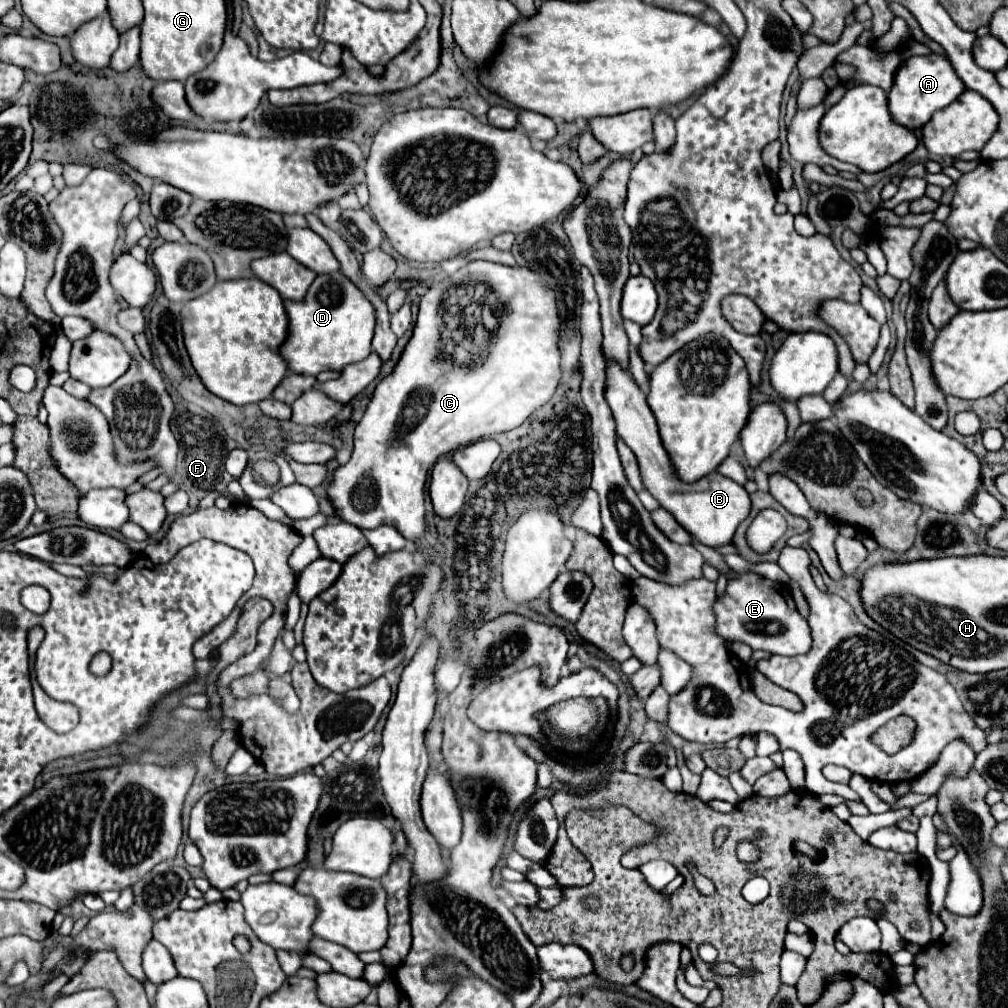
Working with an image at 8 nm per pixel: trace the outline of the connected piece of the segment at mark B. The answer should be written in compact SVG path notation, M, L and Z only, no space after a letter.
M607 363L607 391L605 397L611 405L613 417L617 421L617 433L619 437L633 449L639 469L641 469L641 479L645 489L659 501L663 509L667 509L679 525L685 527L693 535L695 541L709 545L709 547L721 547L729 545L733 541L733 535L739 527L741 521L747 519L751 511L751 501L749 493L745 491L743 485L731 481L729 477L723 477L719 473L709 473L701 477L701 481L693 483L683 483L677 479L677 473L673 469L673 463L669 459L669 453L665 451L659 429L655 423L655 417L651 413L651 407L647 403L647 397L643 391L635 385L633 377L623 371L619 365L609 365Z

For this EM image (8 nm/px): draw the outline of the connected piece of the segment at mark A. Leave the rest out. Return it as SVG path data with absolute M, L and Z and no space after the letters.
M929 53L923 57L909 57L895 73L893 87L889 91L889 111L893 121L907 129L921 129L935 111L951 105L965 91L963 81L957 77L947 57Z

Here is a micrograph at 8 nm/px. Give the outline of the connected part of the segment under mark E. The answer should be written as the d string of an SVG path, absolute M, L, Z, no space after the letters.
M735 573L727 583L725 595L715 601L713 611L717 613L715 631L727 641L747 643L751 649L769 651L775 655L803 655L811 649L811 631L807 621L799 615L791 593L787 591L783 597L781 585L753 575L753 573Z

